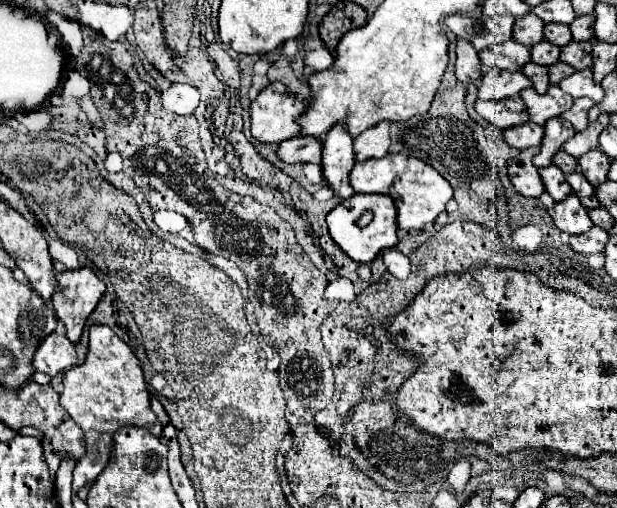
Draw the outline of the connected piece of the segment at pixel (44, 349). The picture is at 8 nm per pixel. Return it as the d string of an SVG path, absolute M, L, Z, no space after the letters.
M51 333L37 347L31 365L35 371L41 371L41 373L47 373L49 377L55 377L59 371L77 365L75 345L65 335Z

